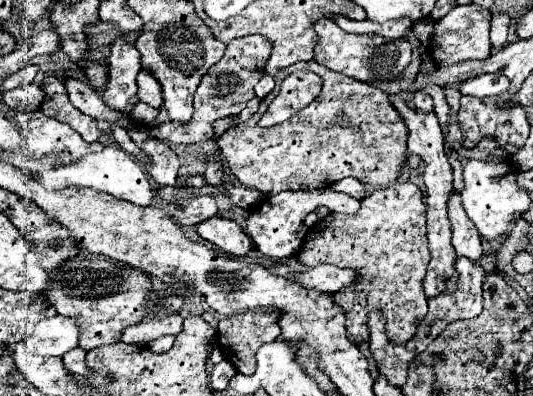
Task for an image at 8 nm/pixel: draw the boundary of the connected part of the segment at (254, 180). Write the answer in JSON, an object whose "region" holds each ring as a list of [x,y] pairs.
{"region":[[[313,60],[297,62],[277,73],[273,92],[260,102],[257,112],[266,112],[284,78],[294,70],[305,69],[319,74],[323,80],[321,94],[307,108],[271,128],[261,128],[257,122],[247,124],[246,121],[229,128],[215,140],[235,178],[245,188],[255,188],[267,196],[279,194],[281,190],[327,188],[347,176],[369,182],[371,186],[389,186],[395,182],[405,166],[407,126],[383,90],[337,74]]]}

